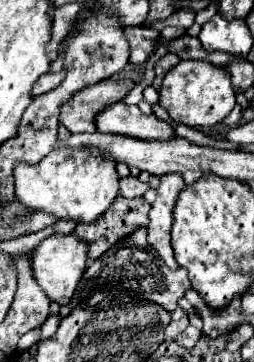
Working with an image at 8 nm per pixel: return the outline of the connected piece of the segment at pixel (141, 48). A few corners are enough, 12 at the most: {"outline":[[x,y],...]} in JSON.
{"outline":[[123,28],[131,46],[131,64],[143,64],[155,50],[157,30]]}

